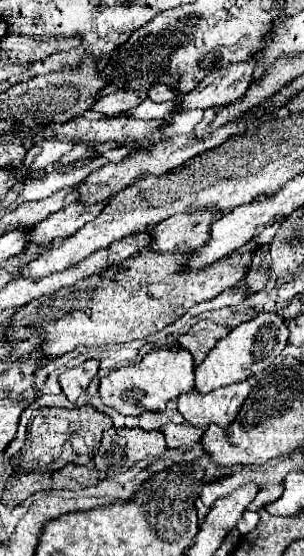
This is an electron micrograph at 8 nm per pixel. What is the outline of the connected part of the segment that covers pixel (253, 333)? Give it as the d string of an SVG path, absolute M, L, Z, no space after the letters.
M260 313L254 319L240 323L224 339L220 339L208 353L208 357L196 367L196 389L200 393L210 393L218 387L226 387L260 373L280 355L286 343L288 327L284 325L284 319L276 313Z

